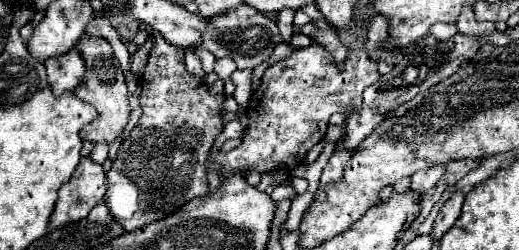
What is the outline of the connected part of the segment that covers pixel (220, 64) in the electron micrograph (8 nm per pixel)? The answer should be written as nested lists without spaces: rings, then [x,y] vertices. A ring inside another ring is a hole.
[[[231,57],[217,59],[217,69],[215,69],[215,73],[217,73],[219,79],[223,79],[223,81],[229,79],[233,71],[235,71],[235,61],[231,61]]]

